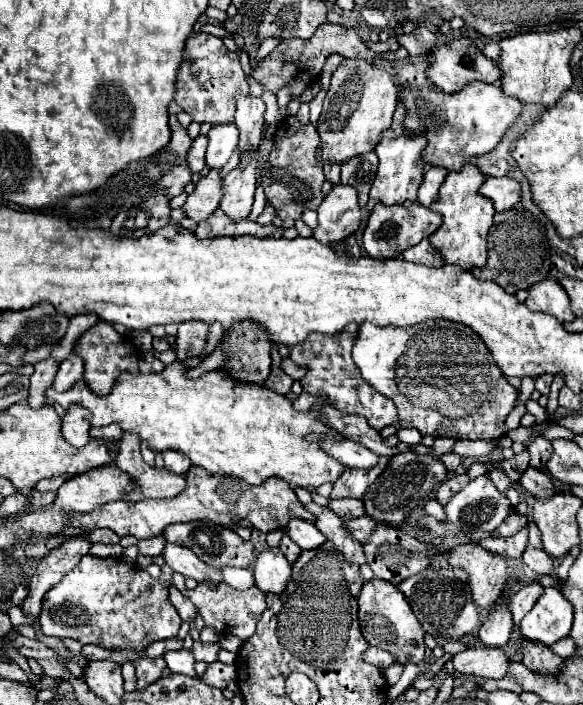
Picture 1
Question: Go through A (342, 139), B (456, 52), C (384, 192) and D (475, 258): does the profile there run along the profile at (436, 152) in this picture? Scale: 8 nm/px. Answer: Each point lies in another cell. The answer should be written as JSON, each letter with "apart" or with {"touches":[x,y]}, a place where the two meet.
{"A":{"touches":[397,95]},"B":{"touches":[462,87]},"C":{"touches":[423,148]},"D":{"touches":[460,169]}}

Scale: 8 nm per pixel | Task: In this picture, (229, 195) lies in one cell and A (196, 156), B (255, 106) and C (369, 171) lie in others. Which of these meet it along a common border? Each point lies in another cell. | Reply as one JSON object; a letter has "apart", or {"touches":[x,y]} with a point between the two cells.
{"A":"apart","B":{"touches":[250,154]},"C":"apart"}

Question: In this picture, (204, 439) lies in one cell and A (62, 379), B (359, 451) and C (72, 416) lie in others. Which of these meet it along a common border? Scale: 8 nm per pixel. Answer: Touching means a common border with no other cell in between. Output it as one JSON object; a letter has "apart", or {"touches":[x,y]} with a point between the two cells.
{"A":{"touches":[66,390]},"B":{"touches":[328,453]},"C":{"touches":[83,407]}}

